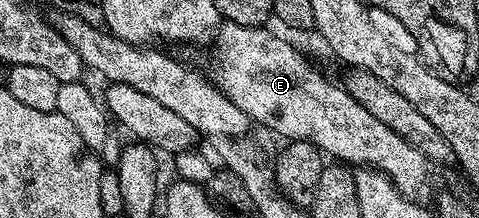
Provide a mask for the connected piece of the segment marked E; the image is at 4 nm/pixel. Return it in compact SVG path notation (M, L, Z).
M229 22L223 24L218 35L220 48L216 51L216 75L214 74L214 82L221 93L230 101L234 101L234 105L238 105L242 113L269 127L273 135L281 140L306 139L333 160L381 171L391 179L392 184L404 194L406 199L417 201L428 201L430 197L432 199L434 167L429 159L393 129L378 121L378 118L364 109L339 82L331 83L318 72L312 71L311 65L304 63L303 57L286 40L279 39L274 32L268 30L267 26L243 27Z

